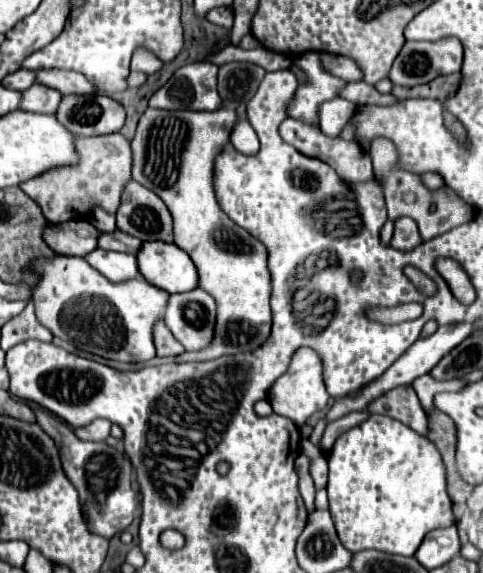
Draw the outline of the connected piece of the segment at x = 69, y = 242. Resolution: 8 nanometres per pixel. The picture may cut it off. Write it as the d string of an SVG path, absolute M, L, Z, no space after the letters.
M68 220L50 224L44 230L44 240L60 256L86 256L98 248L100 230L88 220Z

